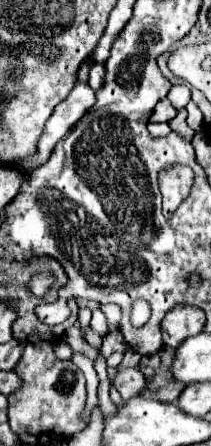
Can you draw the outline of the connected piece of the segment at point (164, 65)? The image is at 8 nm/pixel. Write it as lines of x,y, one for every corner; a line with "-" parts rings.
163,53
156,59
160,71
170,81
170,83
172,85
174,85
174,83
181,83
182,80
180,80
178,77
174,76
174,74
172,74
172,72
169,70
168,58
169,58
169,56
168,55
165,56
165,53

